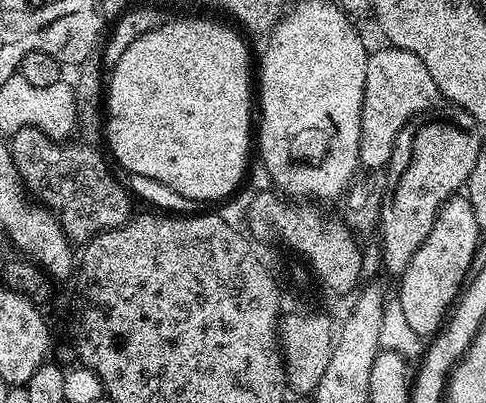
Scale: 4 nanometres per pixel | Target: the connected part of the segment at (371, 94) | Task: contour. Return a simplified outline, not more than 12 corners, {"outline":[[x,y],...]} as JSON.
{"outline":[[369,52],[360,164],[384,169],[438,101],[418,55]]}

